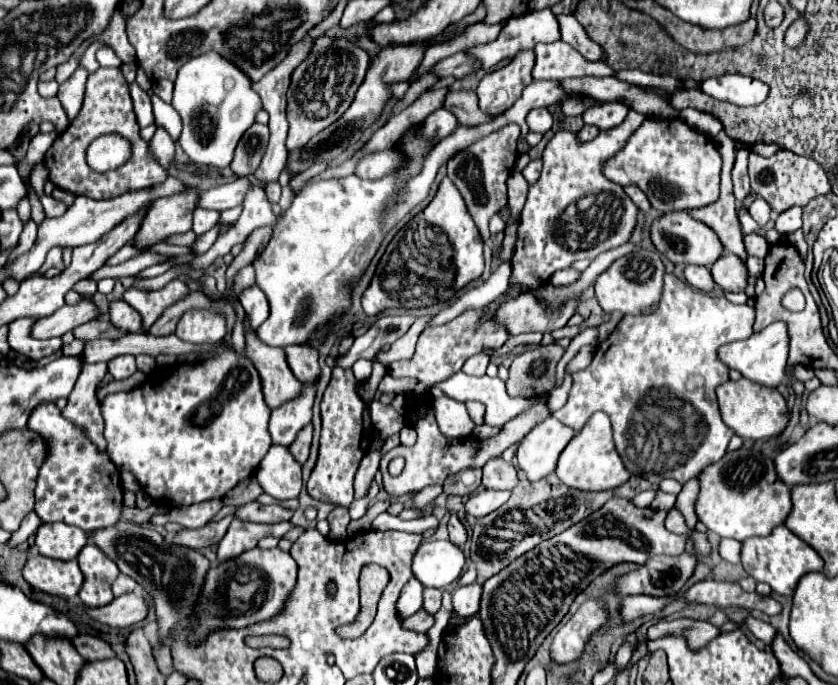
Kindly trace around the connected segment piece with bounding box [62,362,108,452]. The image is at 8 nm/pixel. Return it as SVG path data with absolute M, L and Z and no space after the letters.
M104 362L84 366L72 394L68 396L68 404L62 408L62 416L74 426L84 428L88 440L96 444L100 452L106 450L106 442L102 436L104 426L100 418L100 402L96 400L96 388L106 372L108 366Z

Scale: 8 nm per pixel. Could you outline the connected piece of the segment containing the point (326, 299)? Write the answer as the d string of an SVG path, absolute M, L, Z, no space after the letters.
M534 80L502 114L478 126L458 126L454 134L440 140L424 158L422 170L416 176L406 178L404 184L400 184L396 176L380 178L376 182L364 182L356 176L346 176L306 186L276 222L272 240L254 260L256 284L270 300L270 316L256 330L258 338L268 346L278 348L300 344L314 334L318 326L324 326L324 322L328 324L328 318L344 314L352 306L350 292L356 278L364 274L384 236L428 196L440 166L454 158L460 150L508 124L518 124L526 132L526 114L534 108L552 106L560 98L564 98L564 92L558 82Z

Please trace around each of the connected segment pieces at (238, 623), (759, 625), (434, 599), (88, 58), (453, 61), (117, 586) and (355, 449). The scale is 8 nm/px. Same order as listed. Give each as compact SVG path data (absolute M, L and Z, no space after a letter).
M280 548L272 550L246 550L234 560L212 566L208 572L208 582L204 584L204 594L200 594L200 606L196 606L196 614L200 624L196 626L194 636L190 638L194 644L210 630L216 628L244 628L252 622L260 622L278 614L288 598L290 590L296 584L298 566L288 552Z
M748 616L748 618L744 620L744 624L748 626L748 630L750 630L758 640L762 640L766 646L772 646L772 642L774 642L774 638L776 638L776 630L774 630L770 624L766 624L766 622L762 622L762 620L756 620L756 618L752 618L752 616Z
M426 588L424 590L424 610L426 612L436 614L438 608L440 608L440 600L442 600L440 590L434 590L434 588Z
M90 44L90 46L84 50L84 54L80 56L80 68L88 70L88 74L92 74L92 72L98 70L98 62L96 62L96 58L94 58L94 54L96 54L98 48L100 48L100 44Z
M462 52L454 54L454 56L448 56L448 58L436 62L436 64L430 68L430 72L436 74L438 78L444 78L444 76L462 78L462 76L474 72L474 70L478 70L478 66L468 66L468 58L464 58Z
M120 574L120 576L114 580L112 590L114 590L114 596L122 596L122 594L126 594L126 592L134 592L136 586L138 586L138 584L136 584L132 578L128 578L126 574Z
M351 369L332 370L332 380L322 398L322 436L318 462L308 478L308 494L312 498L338 506L348 506L354 498L354 476L358 472L360 460L370 448L370 438L374 430L370 420L370 408L362 398L358 398L356 384Z

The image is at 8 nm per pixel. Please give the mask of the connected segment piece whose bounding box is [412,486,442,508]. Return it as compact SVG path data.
M428 486L428 488L420 490L420 492L414 496L414 506L412 506L412 508L424 508L424 504L432 502L440 492L442 492L442 486Z

